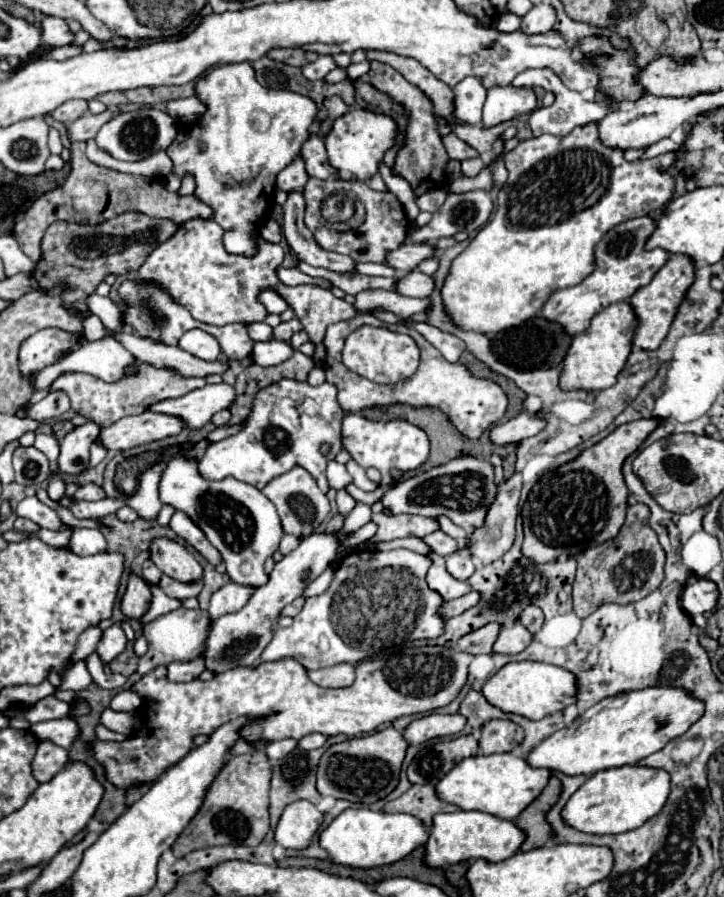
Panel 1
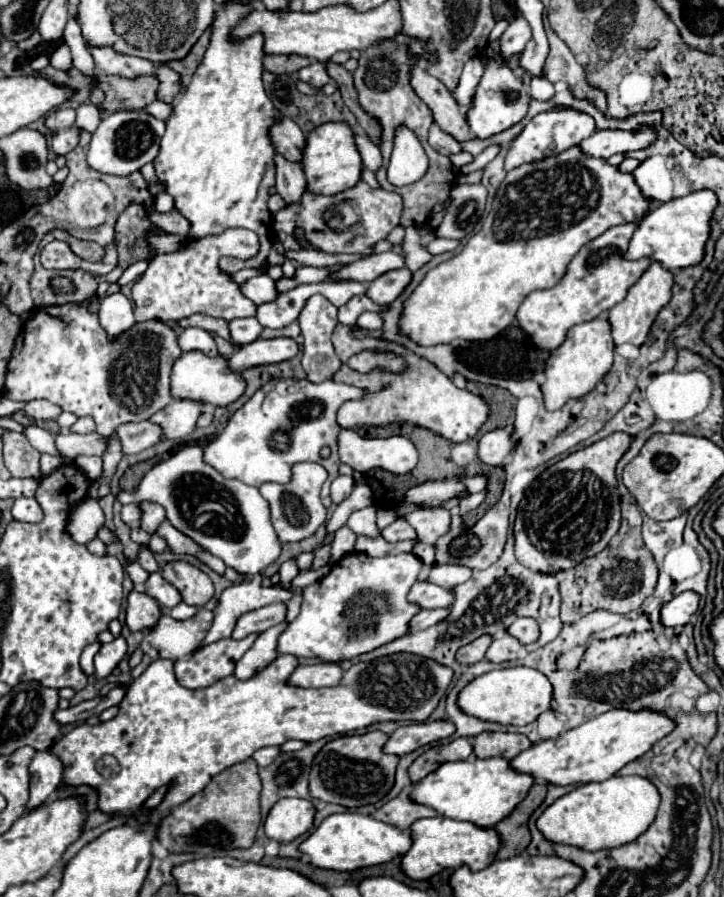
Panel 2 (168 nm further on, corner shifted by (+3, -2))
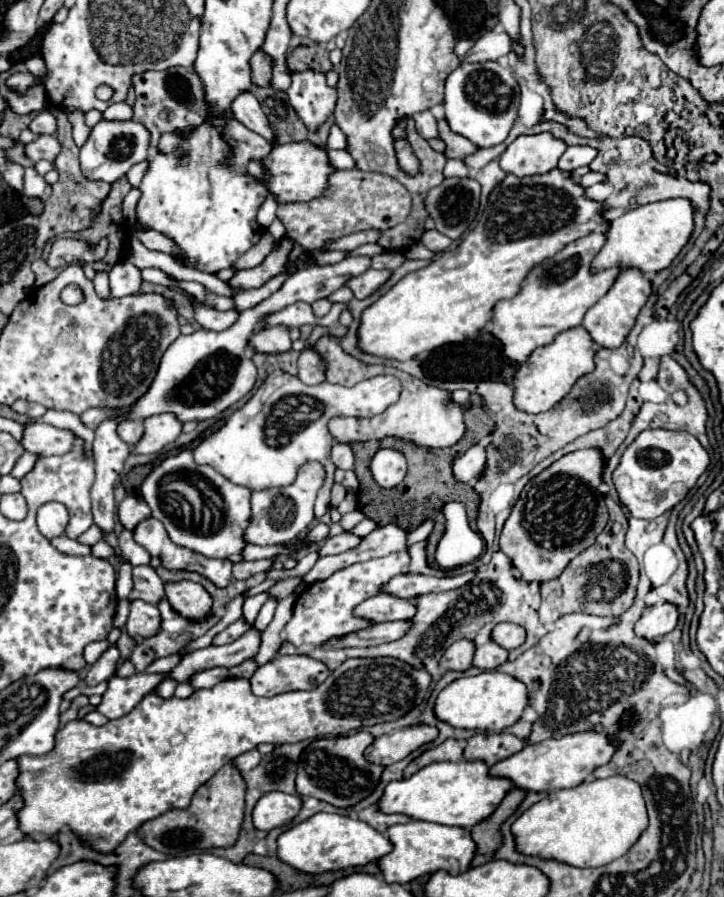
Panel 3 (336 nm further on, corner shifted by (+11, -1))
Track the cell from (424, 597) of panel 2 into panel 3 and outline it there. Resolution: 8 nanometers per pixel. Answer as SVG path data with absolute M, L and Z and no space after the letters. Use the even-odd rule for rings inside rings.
M377 594L377 596L361 602L357 608L353 608L353 614L361 616L373 624L407 620L415 614L415 600L401 600L391 594Z

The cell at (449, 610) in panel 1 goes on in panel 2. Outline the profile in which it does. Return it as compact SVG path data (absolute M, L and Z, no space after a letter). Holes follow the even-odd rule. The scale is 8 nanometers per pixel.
M423 609L411 619L411 633L437 625L437 621L443 621L445 617L449 617L449 609Z

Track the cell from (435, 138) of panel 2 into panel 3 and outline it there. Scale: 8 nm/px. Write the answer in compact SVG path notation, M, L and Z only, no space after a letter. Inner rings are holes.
M429 110L413 114L413 120L415 120L415 126L417 126L417 132L423 138L435 138L437 136L437 118Z

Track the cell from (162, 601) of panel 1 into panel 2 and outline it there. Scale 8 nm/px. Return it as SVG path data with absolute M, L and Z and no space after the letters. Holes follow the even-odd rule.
M129 563L127 565L127 573L129 573L129 577L131 577L131 581L133 581L135 587L143 587L145 581L147 581L147 577L149 577L149 573L139 563Z

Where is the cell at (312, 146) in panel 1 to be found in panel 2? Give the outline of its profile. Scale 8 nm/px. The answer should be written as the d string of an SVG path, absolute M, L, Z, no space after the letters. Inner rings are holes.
M283 117L277 125L271 127L271 139L277 147L277 153L281 153L287 161L301 163L305 151L305 133L295 121Z

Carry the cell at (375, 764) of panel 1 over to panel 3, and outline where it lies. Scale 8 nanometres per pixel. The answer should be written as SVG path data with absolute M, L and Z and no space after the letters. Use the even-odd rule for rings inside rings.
M365 730L349 734L349 736L313 740L299 758L297 794L313 796L313 798L329 802L337 808L347 808L347 806L353 806L353 804L361 802L363 798L367 798L379 784L379 776L383 772L383 766L371 764L363 758L363 752L371 742L373 742L373 736Z

